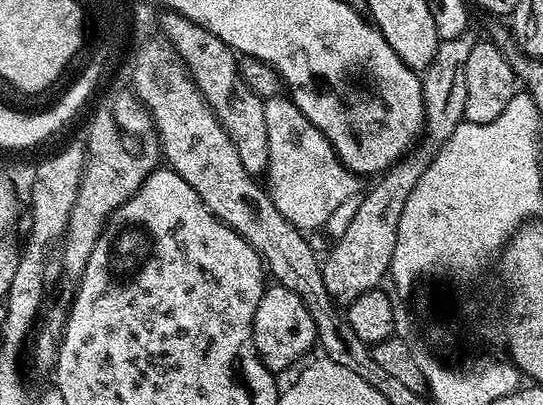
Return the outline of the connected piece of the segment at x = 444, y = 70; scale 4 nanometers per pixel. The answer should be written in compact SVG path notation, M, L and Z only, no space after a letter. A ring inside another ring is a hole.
M472 33L443 40L440 48L434 53L434 61L430 61L430 65L422 73L423 134L426 138L373 182L377 183L369 189L368 196L355 204L356 212L349 217L340 240L332 247L332 252L326 257L323 256L322 277L326 283L326 293L330 295L333 303L337 305L353 303L355 299L362 297L362 293L377 290L383 284L380 283L383 279L385 282L392 266L394 241L398 241L398 221L402 221L402 208L406 205L406 197L414 193L418 177L426 173L436 150L450 137L450 133L454 133L454 129L458 129L460 123L465 122L466 61L470 58L470 49L474 49L477 42L477 36L472 36Z

